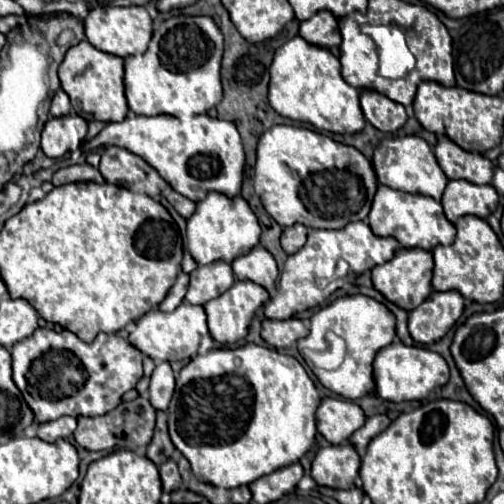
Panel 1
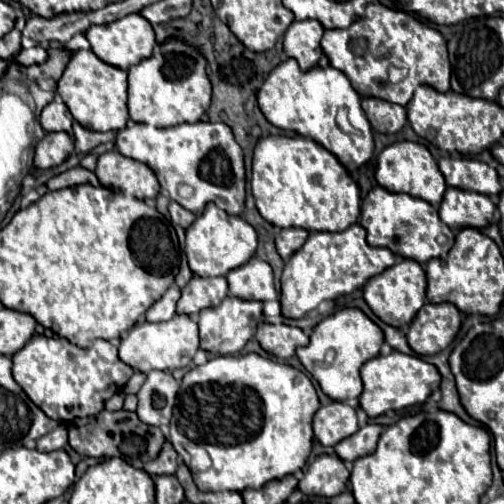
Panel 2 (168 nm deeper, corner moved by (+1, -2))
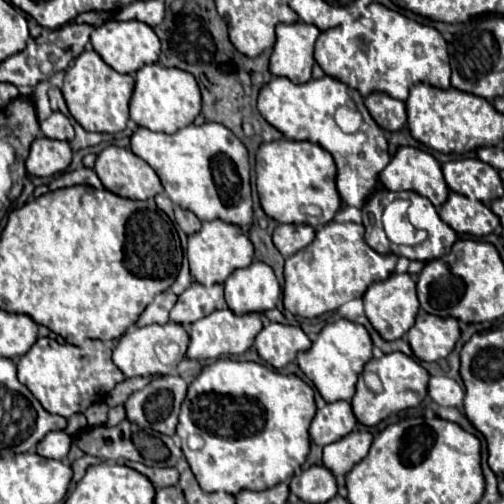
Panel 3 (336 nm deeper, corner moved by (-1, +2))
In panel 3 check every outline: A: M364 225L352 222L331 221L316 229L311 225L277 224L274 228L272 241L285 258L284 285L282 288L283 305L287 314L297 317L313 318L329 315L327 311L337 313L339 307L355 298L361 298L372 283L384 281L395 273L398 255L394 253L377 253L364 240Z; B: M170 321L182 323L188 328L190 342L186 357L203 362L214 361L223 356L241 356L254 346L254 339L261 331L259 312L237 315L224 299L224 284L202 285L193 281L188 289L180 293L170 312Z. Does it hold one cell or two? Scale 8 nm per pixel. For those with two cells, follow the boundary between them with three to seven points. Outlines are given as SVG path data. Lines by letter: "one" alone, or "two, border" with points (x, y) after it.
A: two, border (315, 229), (314, 236), (306, 245), (285, 258)
B: two, border (228, 306), (205, 314), (195, 320), (188, 328)

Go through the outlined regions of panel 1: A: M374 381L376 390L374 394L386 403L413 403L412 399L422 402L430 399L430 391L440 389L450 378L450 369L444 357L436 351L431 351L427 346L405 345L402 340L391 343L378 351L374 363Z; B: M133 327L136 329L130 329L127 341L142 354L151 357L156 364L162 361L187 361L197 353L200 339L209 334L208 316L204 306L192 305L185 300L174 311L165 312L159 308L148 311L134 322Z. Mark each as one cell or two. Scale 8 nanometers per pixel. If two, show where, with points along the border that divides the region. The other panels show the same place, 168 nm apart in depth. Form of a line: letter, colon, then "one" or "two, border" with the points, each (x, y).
A: one
B: one

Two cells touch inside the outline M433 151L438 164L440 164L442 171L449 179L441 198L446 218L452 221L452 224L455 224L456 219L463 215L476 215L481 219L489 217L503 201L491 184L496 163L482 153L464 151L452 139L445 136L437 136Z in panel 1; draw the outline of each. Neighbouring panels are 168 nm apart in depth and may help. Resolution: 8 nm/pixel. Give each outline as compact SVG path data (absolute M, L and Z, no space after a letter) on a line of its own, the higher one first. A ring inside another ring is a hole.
M437 136L433 151L449 180L465 179L476 185L491 184L496 163L484 154L464 151L445 136Z
M465 179L449 180L441 198L444 214L452 224L463 215L486 219L502 201L492 184L476 185Z

